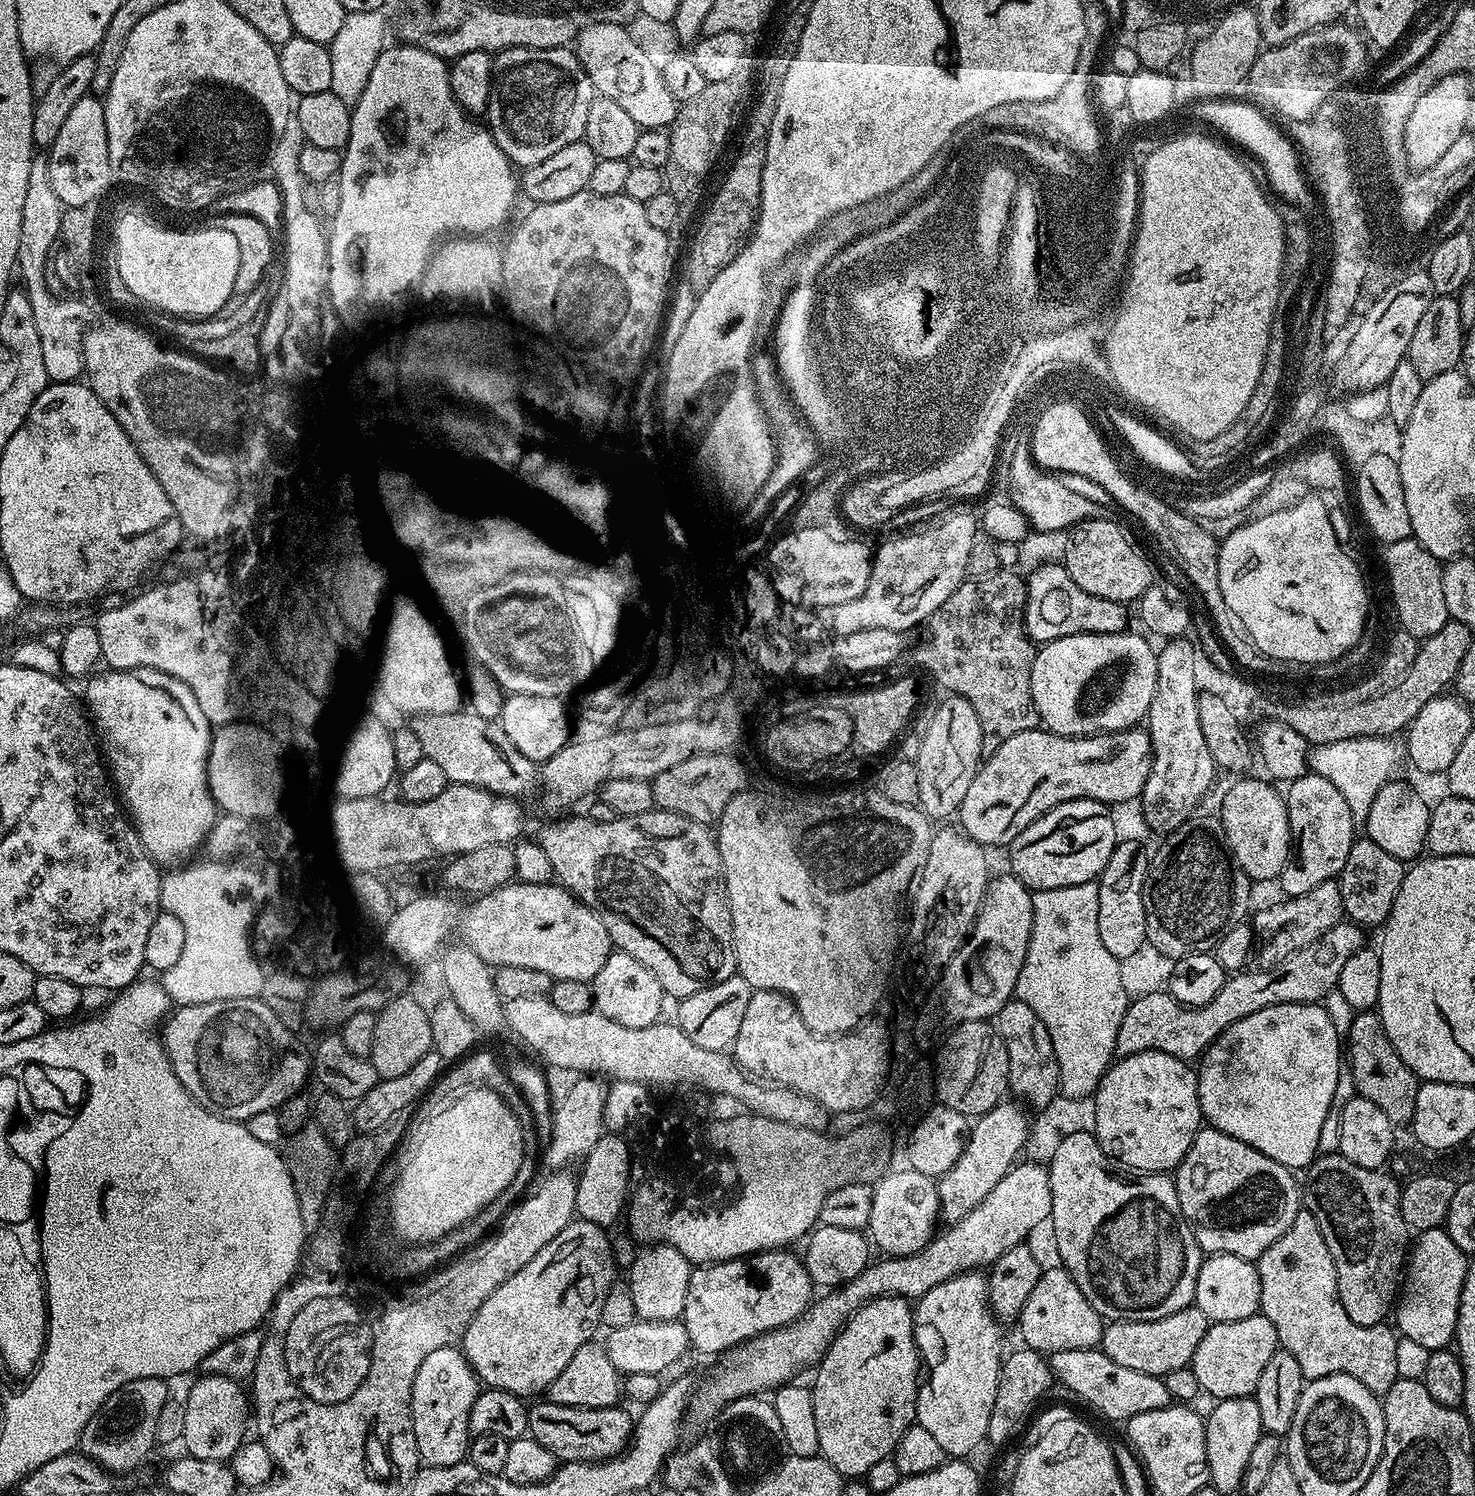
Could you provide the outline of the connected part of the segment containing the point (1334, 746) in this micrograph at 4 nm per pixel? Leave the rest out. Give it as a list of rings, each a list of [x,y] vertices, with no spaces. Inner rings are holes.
[[[1356,736],[1353,740],[1317,744],[1310,752],[1310,768],[1322,778],[1334,782],[1338,794],[1346,798],[1353,820],[1364,822],[1375,796],[1397,775],[1396,763],[1402,760],[1402,752],[1396,749],[1396,742],[1382,736]]]

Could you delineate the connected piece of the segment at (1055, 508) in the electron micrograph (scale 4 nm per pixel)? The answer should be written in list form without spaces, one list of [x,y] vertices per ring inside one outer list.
[[[1024,446],[1012,456],[1012,465],[1008,468],[1008,488],[1012,491],[1011,503],[1022,510],[1037,533],[1071,530],[1084,520],[1111,520],[1114,513],[1104,504],[1075,492],[1063,484],[1059,475],[1040,467],[1032,458],[1031,447]]]

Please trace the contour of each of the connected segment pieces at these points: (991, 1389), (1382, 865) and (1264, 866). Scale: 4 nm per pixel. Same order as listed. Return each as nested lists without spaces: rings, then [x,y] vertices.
[[[979,1271],[963,1272],[939,1284],[915,1301],[912,1325],[926,1373],[916,1394],[915,1423],[922,1425],[949,1457],[968,1458],[988,1435],[1002,1363],[1001,1325],[988,1307],[987,1279]]]
[[[1367,838],[1357,839],[1353,843],[1350,855],[1346,857],[1346,866],[1342,866],[1338,877],[1345,917],[1351,923],[1361,926],[1383,925],[1394,906],[1394,898],[1398,898],[1405,871],[1405,865],[1401,860],[1386,854],[1374,841]]]
[[[1248,778],[1237,779],[1240,781],[1225,794],[1224,801],[1220,804],[1220,812],[1218,811],[1218,819],[1224,823],[1228,848],[1232,851],[1236,867],[1241,868],[1253,882],[1275,881],[1286,866],[1288,853],[1292,851],[1288,805],[1285,797],[1281,793],[1279,796],[1267,779],[1244,779]]]

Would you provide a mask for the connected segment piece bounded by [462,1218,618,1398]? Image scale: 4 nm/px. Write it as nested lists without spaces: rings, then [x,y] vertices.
[[[576,1218],[571,1224],[554,1238],[554,1242],[546,1242],[518,1274],[511,1276],[482,1306],[478,1306],[478,1314],[470,1322],[462,1337],[462,1351],[471,1364],[477,1381],[485,1389],[497,1392],[509,1392],[514,1396],[529,1398],[547,1393],[552,1383],[566,1370],[570,1358],[578,1354],[582,1345],[589,1343],[601,1327],[602,1302],[606,1302],[606,1294],[617,1279],[618,1265],[613,1241],[608,1241],[609,1233],[594,1222]]]

